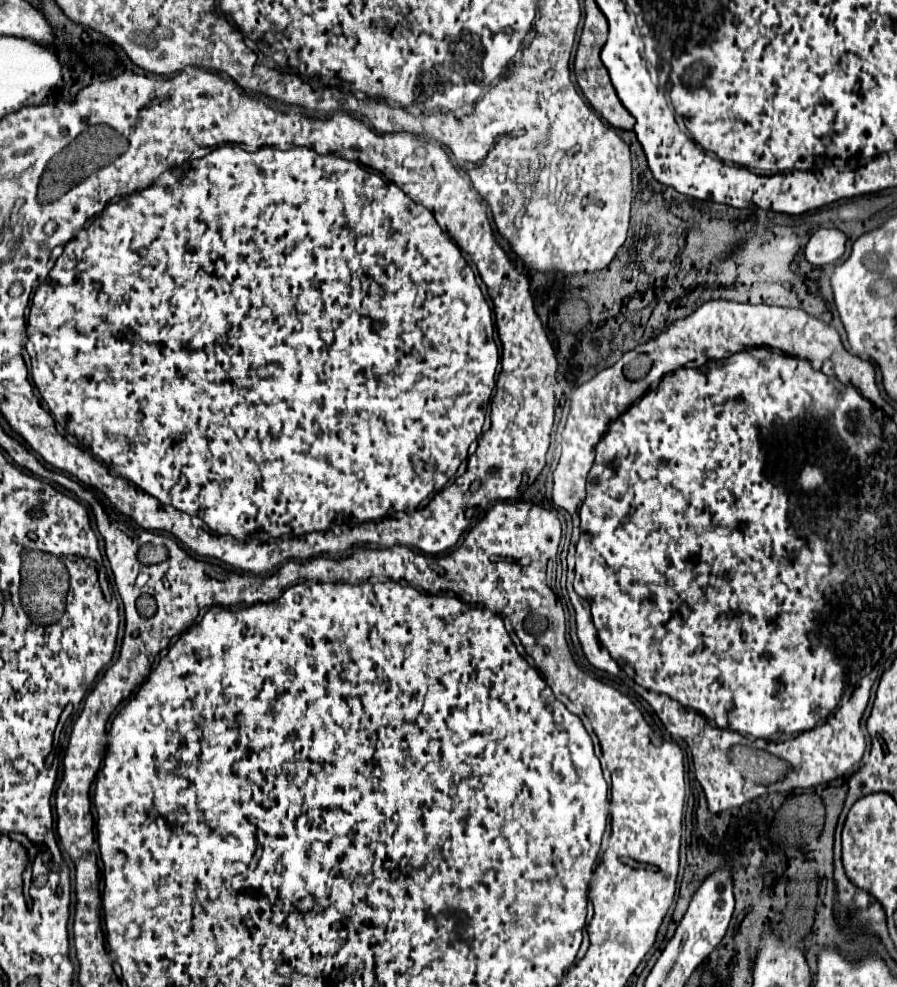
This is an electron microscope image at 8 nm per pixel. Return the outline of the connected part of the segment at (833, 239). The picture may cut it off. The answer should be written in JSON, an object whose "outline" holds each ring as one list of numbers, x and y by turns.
{"outline":[[818,229,806,249,804,249,804,255,806,259,816,265,816,267,822,267,822,265,830,265,834,261,838,261,846,251,846,235,838,229]]}

